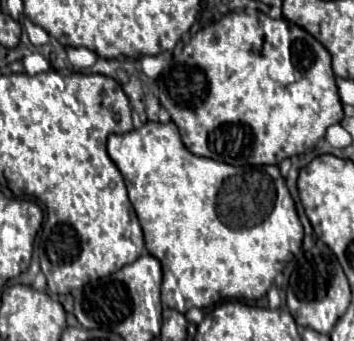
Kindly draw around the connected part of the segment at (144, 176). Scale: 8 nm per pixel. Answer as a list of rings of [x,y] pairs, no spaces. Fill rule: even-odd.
[[[148,121],[140,129],[134,129],[130,133],[110,135],[108,137],[108,155],[116,163],[120,173],[124,175],[124,181],[126,181],[126,187],[128,187],[128,197],[134,205],[134,211],[138,215],[138,221],[140,221],[140,227],[142,227],[142,233],[144,233],[144,239],[146,239],[146,249],[148,249],[150,255],[154,255],[161,263],[162,273],[164,273],[164,279],[161,283],[161,300],[163,305],[170,307],[170,309],[186,313],[192,307],[204,309],[204,307],[210,307],[210,305],[214,305],[218,301],[224,301],[224,299],[246,299],[246,301],[248,299],[258,299],[258,297],[266,295],[266,291],[274,283],[276,275],[284,269],[284,265],[292,259],[292,255],[302,247],[302,235],[304,235],[302,223],[298,219],[296,205],[294,205],[294,199],[290,197],[286,181],[280,175],[276,165],[268,165],[268,169],[266,167],[256,167],[252,171],[246,171],[246,169],[238,169],[238,167],[232,167],[232,165],[222,163],[222,161],[214,161],[214,159],[208,159],[208,157],[198,157],[184,147],[184,143],[180,139],[180,133],[178,133],[178,127],[172,121],[170,123]]]

